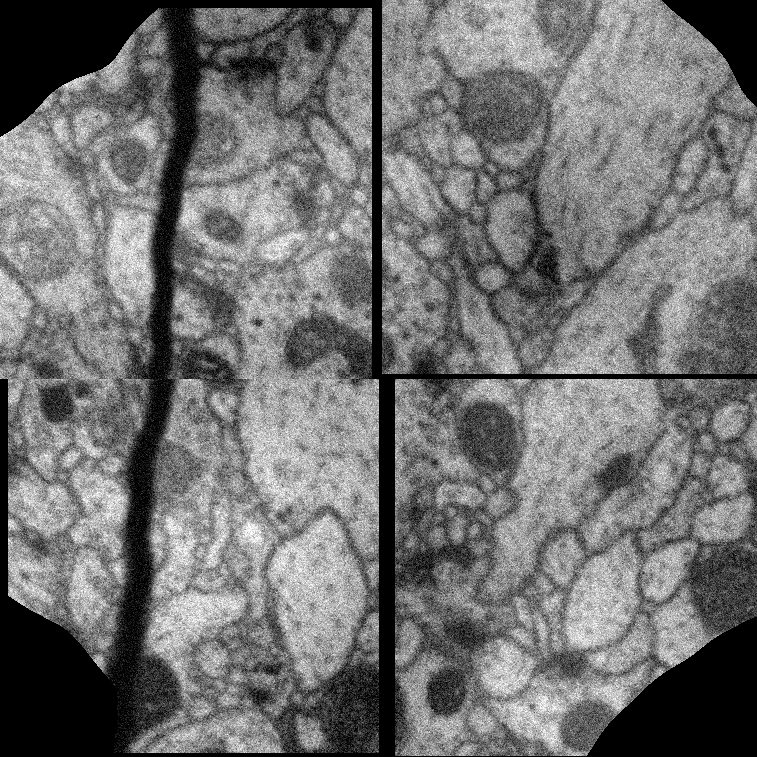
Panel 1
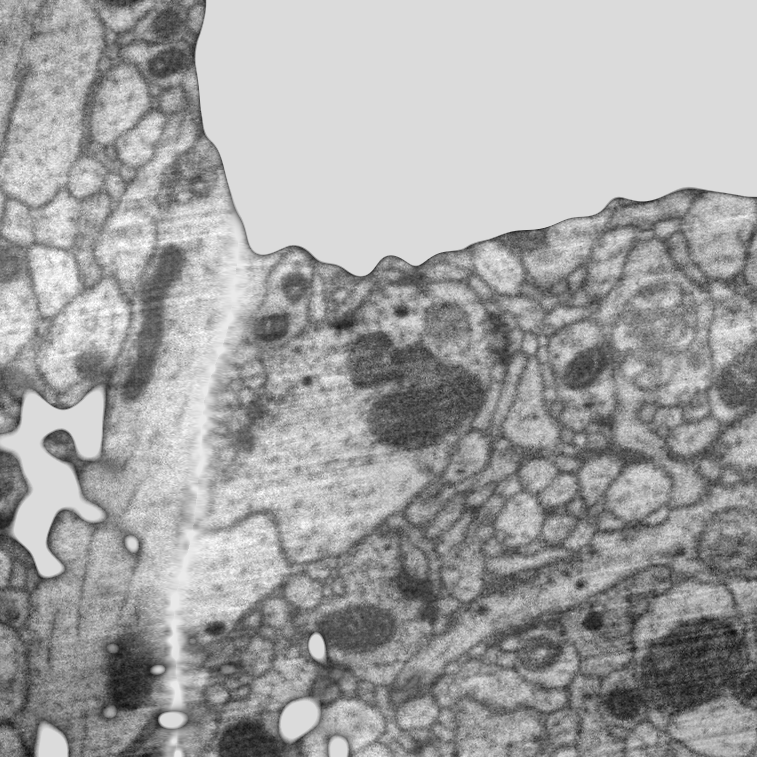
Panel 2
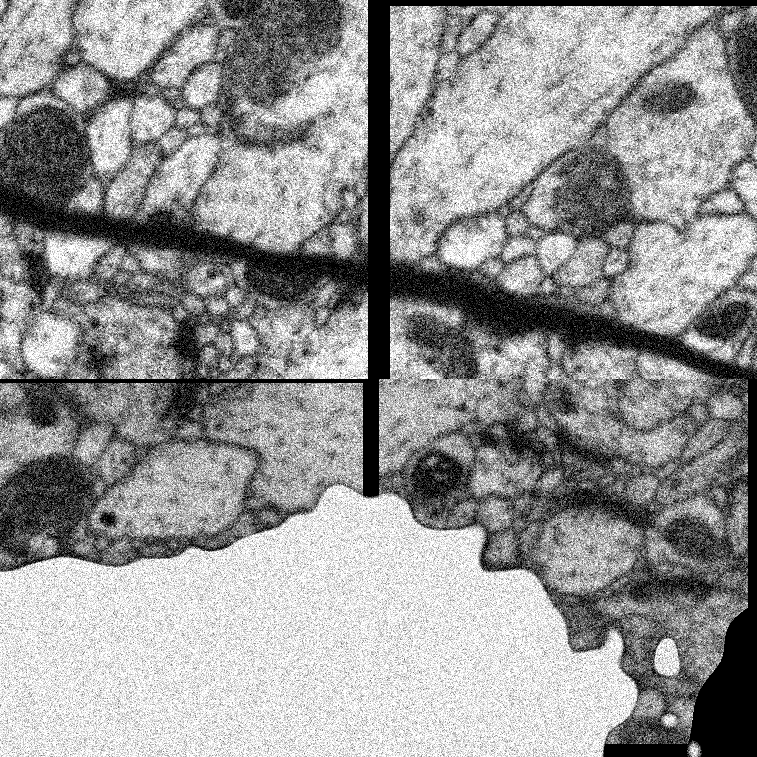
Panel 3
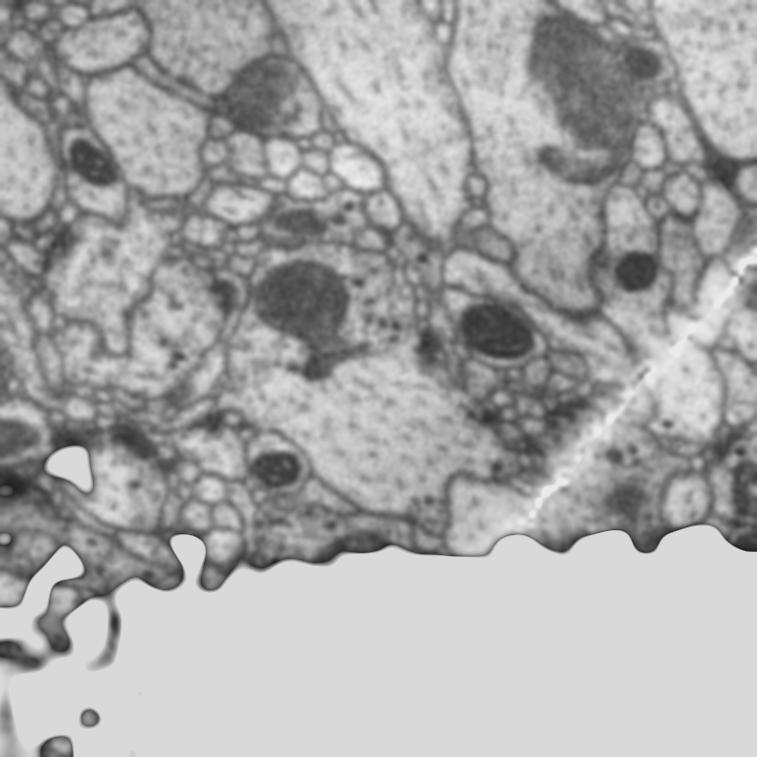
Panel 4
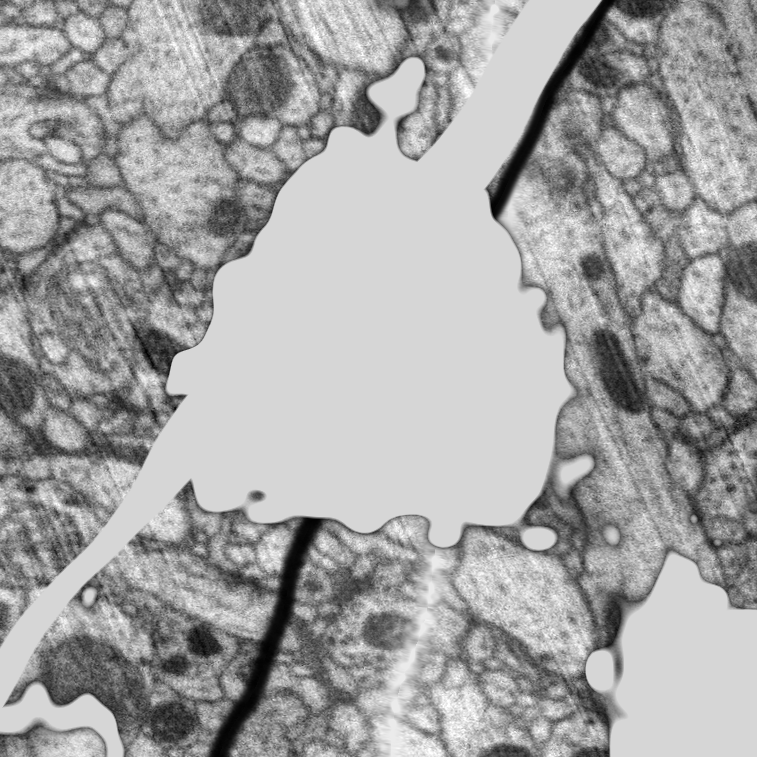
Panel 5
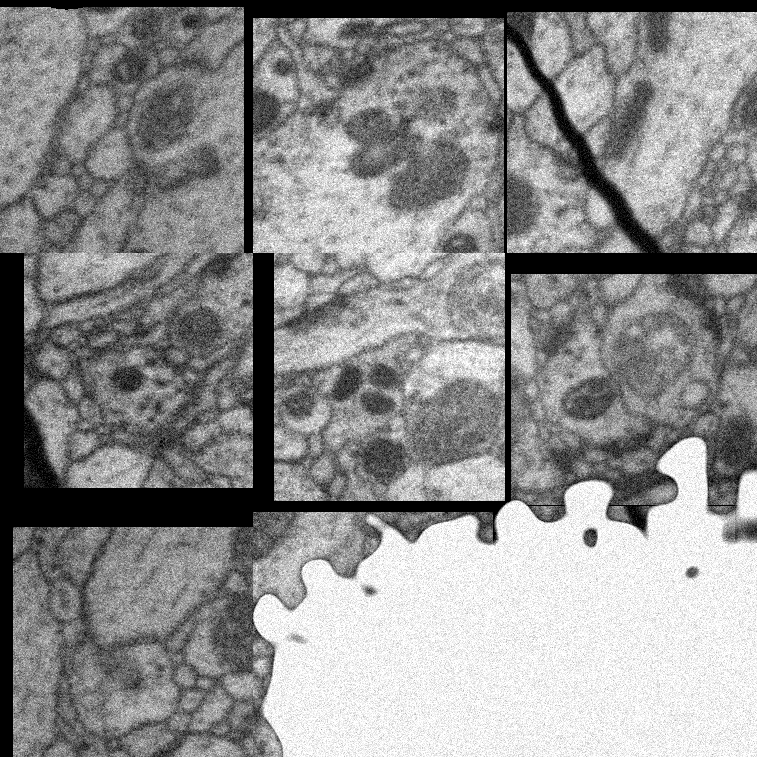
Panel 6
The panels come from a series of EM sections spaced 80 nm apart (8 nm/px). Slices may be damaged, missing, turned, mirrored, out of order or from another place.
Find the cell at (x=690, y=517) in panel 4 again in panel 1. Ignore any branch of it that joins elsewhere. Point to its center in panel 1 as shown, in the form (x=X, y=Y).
(x=502, y=669)

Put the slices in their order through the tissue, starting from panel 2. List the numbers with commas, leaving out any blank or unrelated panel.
2, 5, 6, 1, 3, 4

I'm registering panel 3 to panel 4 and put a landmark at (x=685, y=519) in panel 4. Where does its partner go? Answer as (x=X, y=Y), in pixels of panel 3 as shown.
(x=32, y=370)

